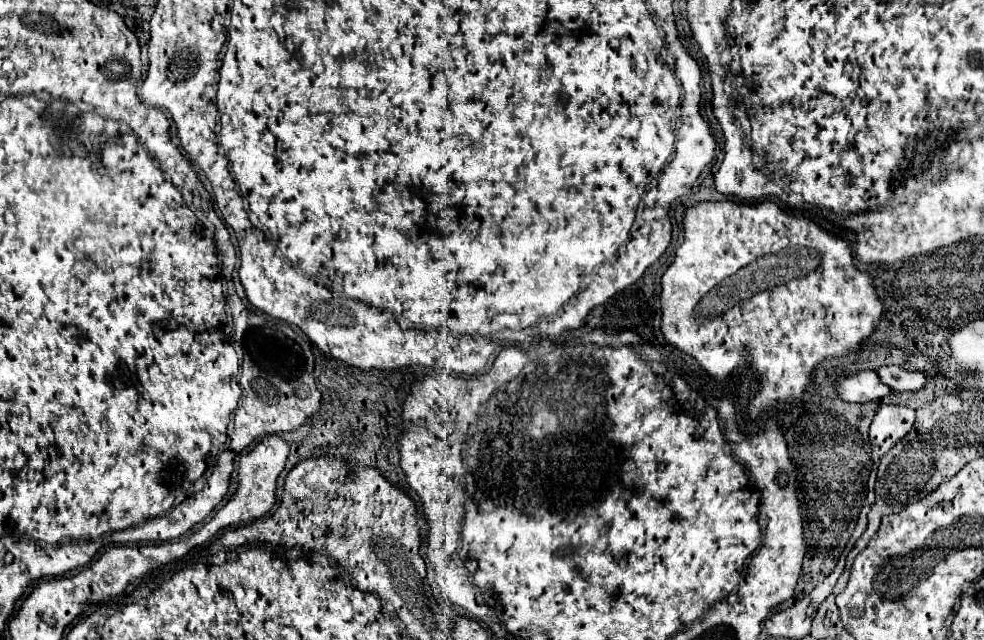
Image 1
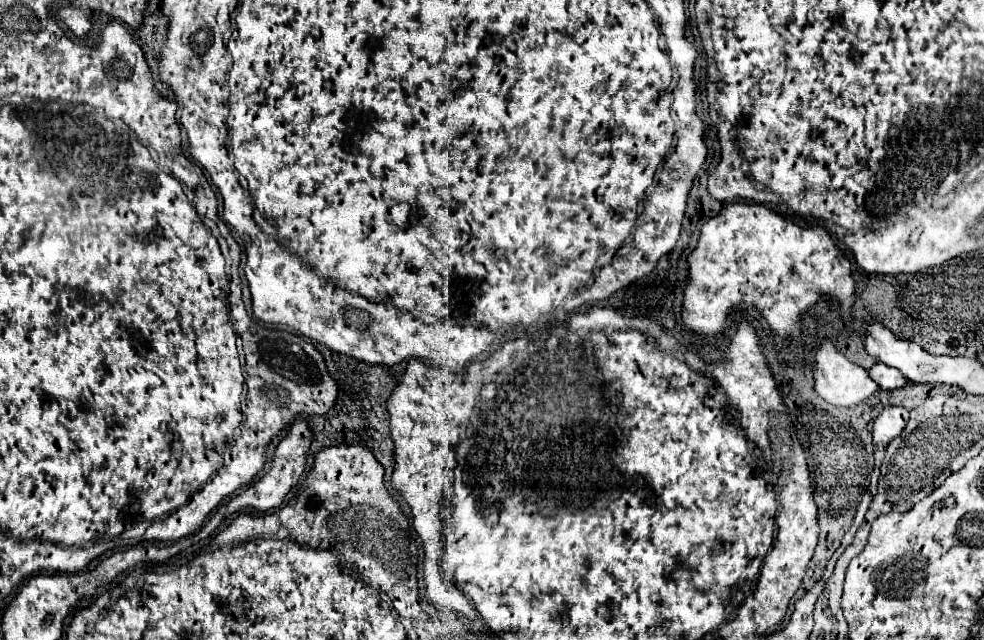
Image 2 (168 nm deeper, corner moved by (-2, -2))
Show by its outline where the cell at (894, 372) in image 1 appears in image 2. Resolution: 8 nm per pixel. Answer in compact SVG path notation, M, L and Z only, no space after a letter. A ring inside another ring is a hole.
M875 363L871 369L869 369L869 377L873 377L873 381L881 387L881 389L899 389L907 383L907 379L893 367L887 367L883 363Z

